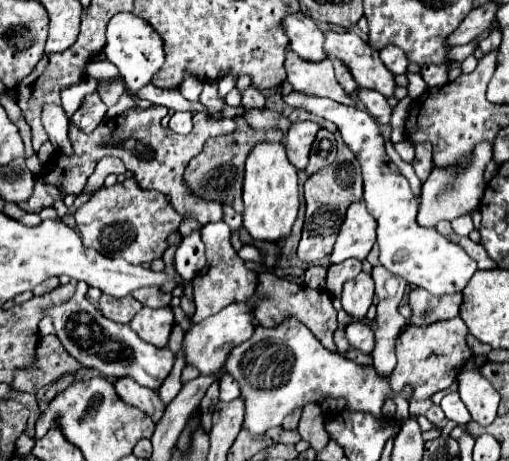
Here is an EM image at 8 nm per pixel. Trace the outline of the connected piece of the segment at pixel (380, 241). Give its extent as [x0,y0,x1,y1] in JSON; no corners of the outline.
[283,91,477,295]

